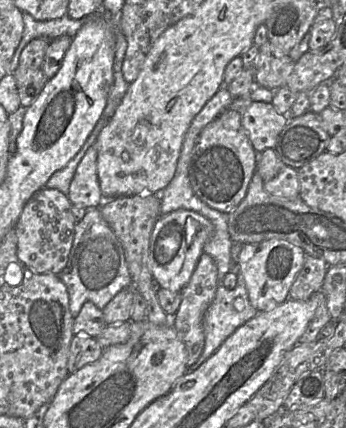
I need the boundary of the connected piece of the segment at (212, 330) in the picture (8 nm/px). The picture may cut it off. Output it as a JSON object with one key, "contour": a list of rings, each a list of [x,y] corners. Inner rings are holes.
{"contour":[[[237,284],[232,290],[219,285],[213,302],[204,314],[205,344],[202,354],[188,368],[188,371],[193,372],[198,369],[219,349],[230,335],[257,314],[258,311],[249,301],[248,292],[244,284]],[[236,298],[243,300],[243,308],[241,310],[233,307],[233,302]]]}

